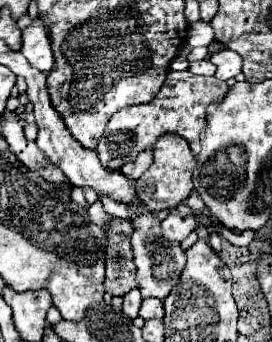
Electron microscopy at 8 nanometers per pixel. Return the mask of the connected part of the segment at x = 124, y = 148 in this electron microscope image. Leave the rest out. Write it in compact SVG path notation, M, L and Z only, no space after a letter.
M189 70L187 72L169 72L157 98L147 104L137 104L137 106L127 106L121 108L113 118L109 120L103 138L99 140L97 154L101 158L101 164L107 170L117 170L123 164L131 162L141 150L153 148L153 144L159 140L159 136L173 132L183 136L193 154L199 154L199 134L205 128L207 122L207 106L213 102L221 102L227 94L229 86L223 80L217 78L207 78L207 76L195 76Z

